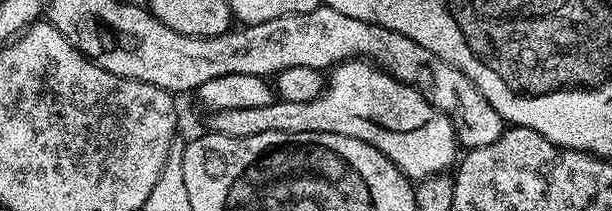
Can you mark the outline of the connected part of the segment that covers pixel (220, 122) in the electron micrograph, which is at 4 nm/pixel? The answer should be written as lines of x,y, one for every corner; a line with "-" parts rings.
345,60
328,73
325,89
319,98
311,98
311,102
287,102
278,99
272,104
255,110
225,110
212,113
208,117
208,131
227,134
231,138
251,138
251,134
267,134
282,132
283,134
307,134
308,132
330,132
343,134
347,138
359,138
375,150
382,152
400,172
410,181
416,182
428,176
440,176
454,167
459,156
457,131
453,124
435,106
428,104
423,94
410,84
396,80
387,75
376,64
362,60

